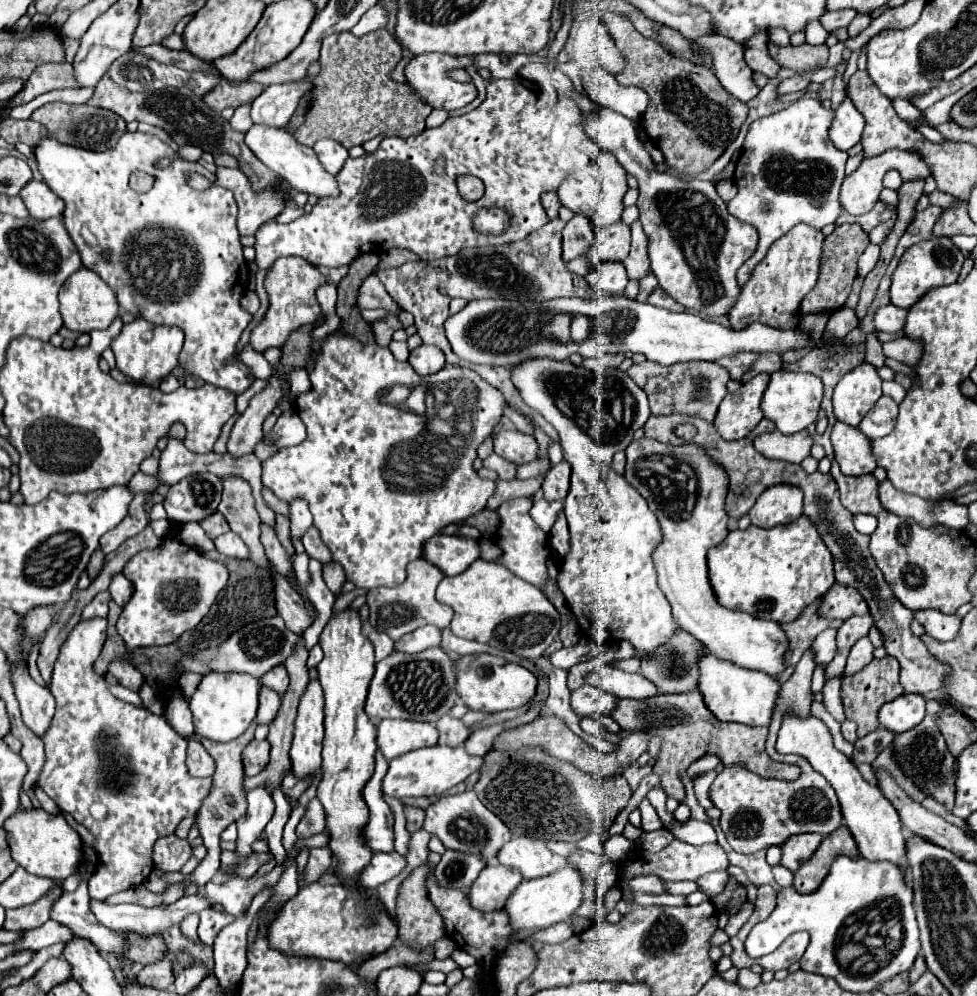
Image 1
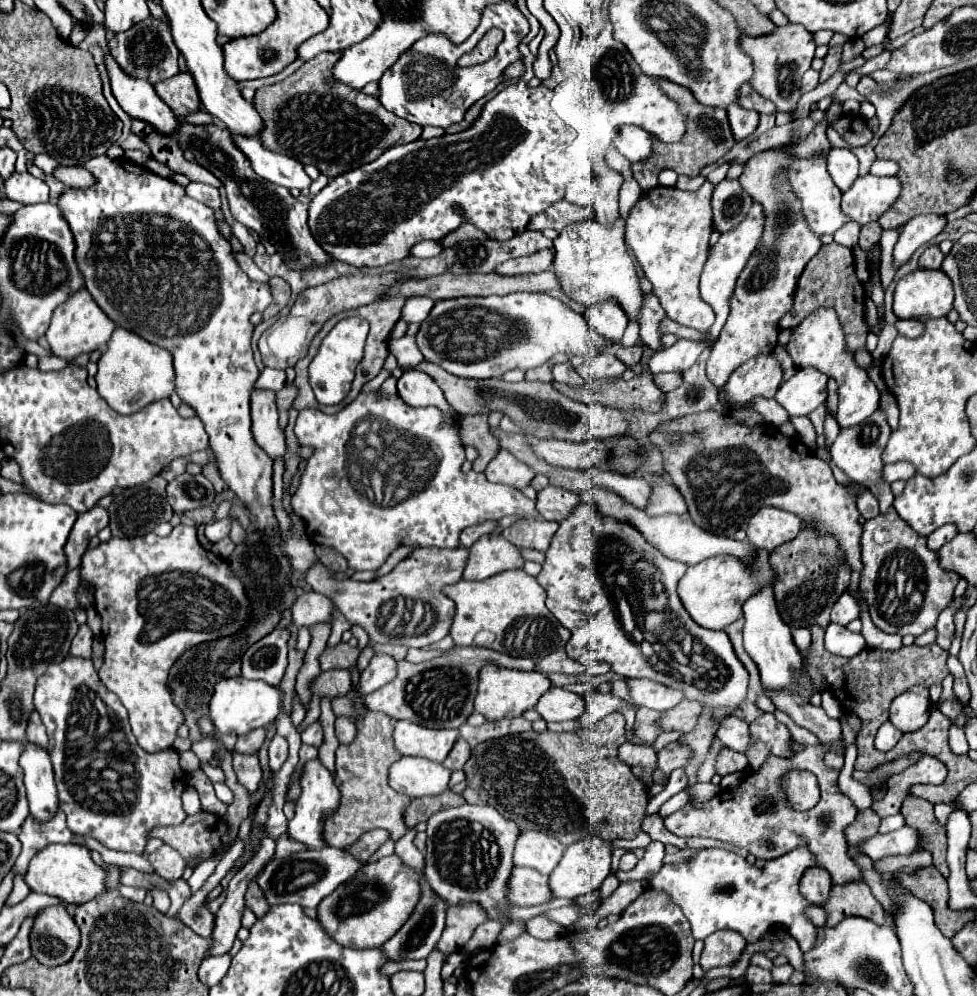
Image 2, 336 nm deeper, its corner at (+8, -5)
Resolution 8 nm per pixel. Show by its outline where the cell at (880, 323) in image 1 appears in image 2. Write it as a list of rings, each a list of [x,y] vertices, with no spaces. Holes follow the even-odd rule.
[[[898,319],[896,329],[898,329],[900,335],[904,335],[908,339],[914,339],[922,333],[924,327],[922,327],[922,321],[918,321],[918,319]]]

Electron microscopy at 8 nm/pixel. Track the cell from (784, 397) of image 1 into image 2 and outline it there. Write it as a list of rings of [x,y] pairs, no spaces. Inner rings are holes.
[[[812,367],[798,369],[778,387],[774,399],[790,415],[810,415],[826,401],[826,381],[828,377]]]

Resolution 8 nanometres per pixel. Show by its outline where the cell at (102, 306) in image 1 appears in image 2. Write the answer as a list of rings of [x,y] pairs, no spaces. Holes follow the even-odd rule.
[[[76,291],[66,303],[62,303],[60,307],[54,309],[52,315],[52,323],[50,329],[46,333],[48,343],[54,351],[54,355],[64,357],[64,359],[74,359],[80,353],[92,353],[94,349],[100,349],[106,345],[106,341],[110,339],[112,331],[114,331],[114,323],[104,315],[104,311],[100,311],[100,307],[96,307],[96,301],[88,295],[88,291]]]

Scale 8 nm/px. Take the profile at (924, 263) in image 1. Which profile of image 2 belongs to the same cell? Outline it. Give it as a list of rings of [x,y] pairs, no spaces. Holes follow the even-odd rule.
[[[916,269],[898,281],[894,313],[898,319],[936,319],[952,309],[954,291],[950,277],[940,269]]]

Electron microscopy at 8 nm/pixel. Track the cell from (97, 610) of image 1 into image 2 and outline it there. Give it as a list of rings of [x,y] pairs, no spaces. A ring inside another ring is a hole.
[[[80,625],[74,641],[72,641],[72,647],[70,647],[70,655],[78,655],[78,657],[90,657],[92,653],[92,631],[88,625]]]

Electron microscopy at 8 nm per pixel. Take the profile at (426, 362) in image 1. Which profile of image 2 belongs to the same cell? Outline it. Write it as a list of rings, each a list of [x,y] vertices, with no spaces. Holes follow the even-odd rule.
[[[406,369],[402,373],[402,377],[398,379],[398,395],[412,407],[426,407],[426,405],[434,405],[446,413],[454,411],[448,407],[440,387],[436,387],[436,383],[430,379],[430,375],[424,375],[418,369]]]

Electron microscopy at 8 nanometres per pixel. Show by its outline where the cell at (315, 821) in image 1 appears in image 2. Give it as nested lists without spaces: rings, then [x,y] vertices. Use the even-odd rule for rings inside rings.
[[[337,717],[335,721],[335,733],[340,744],[350,744],[356,737],[355,722],[350,717]]]

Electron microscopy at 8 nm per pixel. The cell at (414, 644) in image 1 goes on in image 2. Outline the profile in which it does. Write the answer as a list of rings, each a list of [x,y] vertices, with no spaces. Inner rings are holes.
[[[376,653],[370,659],[370,665],[362,671],[362,679],[360,679],[360,691],[366,695],[370,691],[380,689],[384,683],[392,681],[396,677],[396,661],[394,657],[386,655],[386,653]]]

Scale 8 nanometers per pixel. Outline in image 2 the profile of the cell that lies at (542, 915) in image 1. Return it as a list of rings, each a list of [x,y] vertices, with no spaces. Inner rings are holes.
[[[588,837],[582,839],[570,847],[566,847],[564,857],[560,859],[558,867],[550,873],[548,877],[548,887],[552,897],[564,897],[570,901],[576,901],[578,897],[596,891],[602,881],[608,877],[610,873],[610,847],[606,841],[602,841],[600,837]]]

